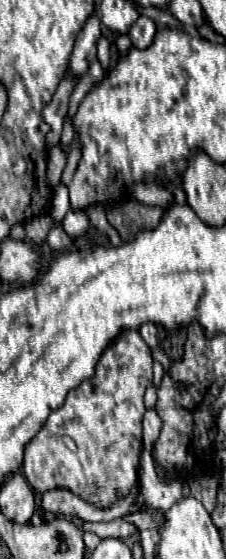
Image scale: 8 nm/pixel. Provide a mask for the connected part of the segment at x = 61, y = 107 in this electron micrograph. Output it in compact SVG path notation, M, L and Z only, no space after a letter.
M63 78L59 82L57 92L53 94L53 100L41 112L43 122L49 126L47 148L53 148L53 146L59 144L59 136L61 136L61 130L63 130L63 120L65 120L65 114L67 114L67 102L69 102L69 96L71 96L71 90L75 88L75 84L77 84L75 78Z

